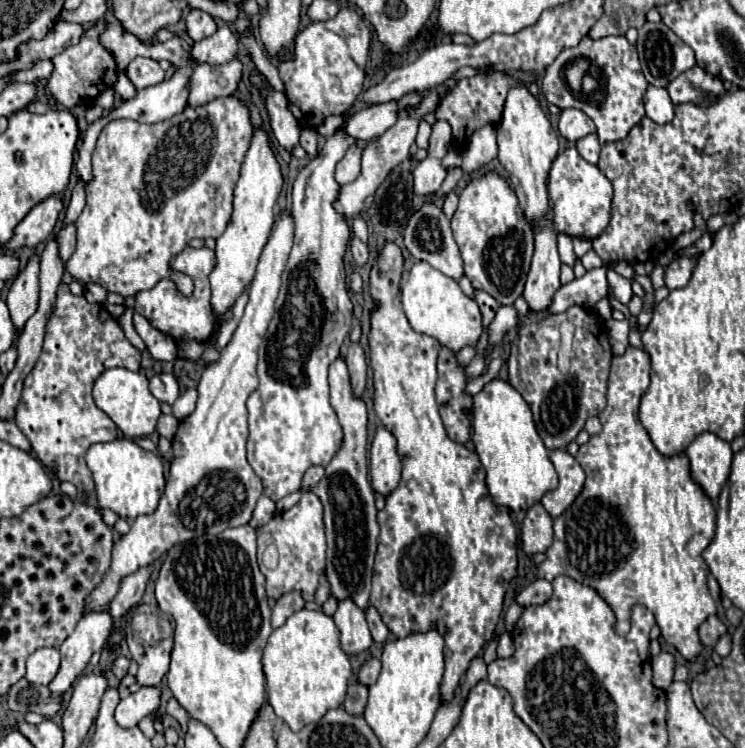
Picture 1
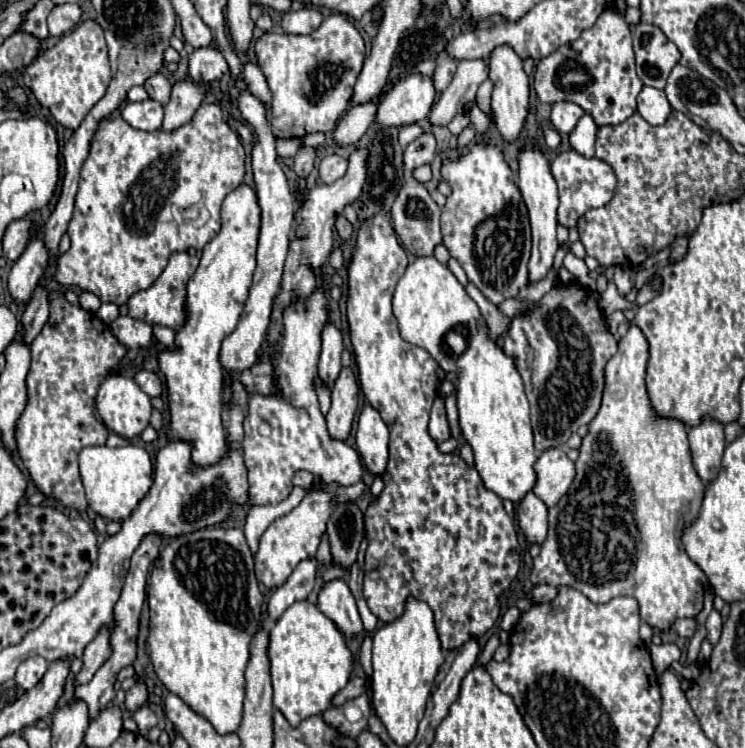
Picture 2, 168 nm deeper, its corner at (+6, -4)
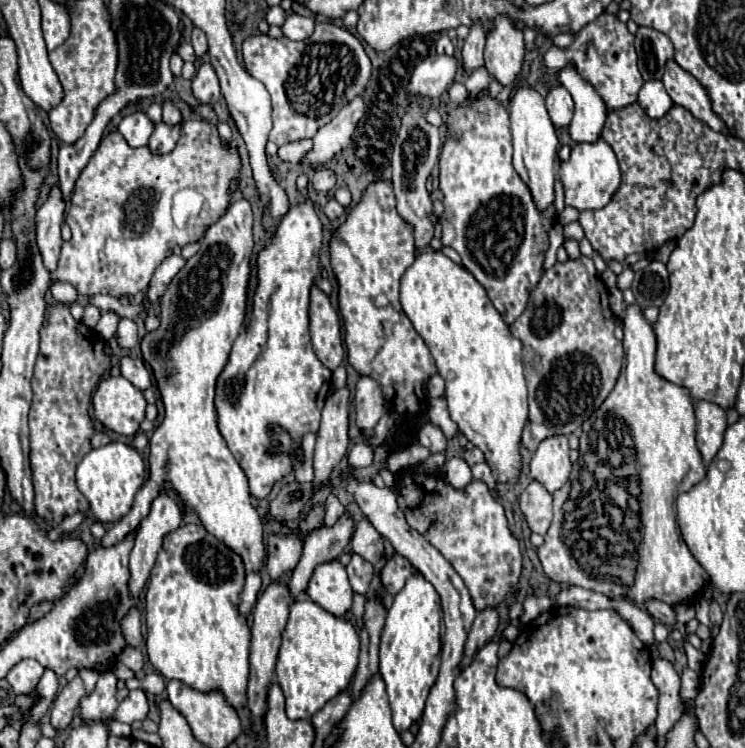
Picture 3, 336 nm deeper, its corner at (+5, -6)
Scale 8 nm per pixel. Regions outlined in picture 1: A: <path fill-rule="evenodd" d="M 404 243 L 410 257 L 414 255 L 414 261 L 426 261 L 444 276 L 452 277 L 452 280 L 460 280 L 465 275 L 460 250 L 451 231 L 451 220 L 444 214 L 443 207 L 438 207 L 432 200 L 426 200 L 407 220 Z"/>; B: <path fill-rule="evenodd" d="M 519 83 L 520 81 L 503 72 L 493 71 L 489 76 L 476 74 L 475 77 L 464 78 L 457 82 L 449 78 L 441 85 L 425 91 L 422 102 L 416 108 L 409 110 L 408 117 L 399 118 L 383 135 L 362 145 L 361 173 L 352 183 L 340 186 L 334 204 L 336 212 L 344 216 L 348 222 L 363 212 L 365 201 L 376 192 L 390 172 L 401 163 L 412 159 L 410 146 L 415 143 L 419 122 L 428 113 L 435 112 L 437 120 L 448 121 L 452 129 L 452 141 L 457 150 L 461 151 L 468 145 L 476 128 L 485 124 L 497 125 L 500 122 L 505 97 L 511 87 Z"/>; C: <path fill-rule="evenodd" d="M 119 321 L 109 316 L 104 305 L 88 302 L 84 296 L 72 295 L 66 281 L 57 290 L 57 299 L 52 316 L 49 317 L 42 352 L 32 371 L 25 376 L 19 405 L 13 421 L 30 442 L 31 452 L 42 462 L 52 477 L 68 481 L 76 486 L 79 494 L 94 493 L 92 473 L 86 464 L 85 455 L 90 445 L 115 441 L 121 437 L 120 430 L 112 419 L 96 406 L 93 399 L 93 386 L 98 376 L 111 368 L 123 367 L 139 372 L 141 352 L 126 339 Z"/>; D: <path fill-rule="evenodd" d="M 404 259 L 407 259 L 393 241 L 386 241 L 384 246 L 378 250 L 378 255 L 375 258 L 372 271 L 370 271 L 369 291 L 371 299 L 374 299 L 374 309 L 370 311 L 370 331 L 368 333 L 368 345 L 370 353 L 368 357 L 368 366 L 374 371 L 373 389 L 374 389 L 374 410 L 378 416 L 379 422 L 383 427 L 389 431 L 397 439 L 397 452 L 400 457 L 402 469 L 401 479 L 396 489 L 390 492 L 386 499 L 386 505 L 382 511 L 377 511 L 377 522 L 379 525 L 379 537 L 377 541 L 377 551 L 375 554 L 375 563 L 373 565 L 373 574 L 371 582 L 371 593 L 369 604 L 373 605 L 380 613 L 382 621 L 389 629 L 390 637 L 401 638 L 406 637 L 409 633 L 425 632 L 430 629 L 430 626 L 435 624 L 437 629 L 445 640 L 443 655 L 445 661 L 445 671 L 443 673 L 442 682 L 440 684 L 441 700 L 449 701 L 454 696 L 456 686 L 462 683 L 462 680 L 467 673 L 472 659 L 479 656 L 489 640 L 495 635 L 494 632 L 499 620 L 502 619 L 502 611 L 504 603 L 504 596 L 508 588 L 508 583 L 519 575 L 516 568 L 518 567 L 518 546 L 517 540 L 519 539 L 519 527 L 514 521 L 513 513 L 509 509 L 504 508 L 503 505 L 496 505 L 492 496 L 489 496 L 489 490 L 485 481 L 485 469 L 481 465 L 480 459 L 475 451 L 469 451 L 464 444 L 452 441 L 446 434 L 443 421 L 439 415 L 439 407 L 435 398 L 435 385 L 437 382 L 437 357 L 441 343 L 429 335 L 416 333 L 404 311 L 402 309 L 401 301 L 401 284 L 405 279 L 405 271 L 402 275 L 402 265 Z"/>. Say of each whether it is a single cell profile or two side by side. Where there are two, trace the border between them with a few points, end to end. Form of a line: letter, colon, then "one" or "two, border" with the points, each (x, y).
A: one
B: two, border (456, 82), (438, 100), (435, 111)
C: one
D: one

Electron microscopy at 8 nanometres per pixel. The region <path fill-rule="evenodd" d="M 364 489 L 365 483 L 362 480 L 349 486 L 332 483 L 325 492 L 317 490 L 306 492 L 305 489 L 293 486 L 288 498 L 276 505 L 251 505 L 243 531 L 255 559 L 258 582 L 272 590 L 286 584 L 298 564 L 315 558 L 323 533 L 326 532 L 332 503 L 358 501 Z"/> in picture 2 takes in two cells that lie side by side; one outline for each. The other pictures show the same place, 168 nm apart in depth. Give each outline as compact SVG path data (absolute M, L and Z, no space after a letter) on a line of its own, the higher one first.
M362 480L349 486L332 483L328 491L312 490L307 492L307 495L290 513L275 519L259 537L256 554L253 554L258 582L272 590L286 584L288 577L297 568L298 564L315 558L323 533L326 532L326 524L331 515L332 503L335 501L358 501L364 489L365 483Z
M293 486L293 490L290 495L288 495L288 498L280 501L280 503L276 505L254 504L250 506L243 531L246 536L246 542L248 542L253 554L256 554L259 537L266 531L266 528L268 528L275 519L278 519L278 517L290 513L306 495L307 492L305 489Z

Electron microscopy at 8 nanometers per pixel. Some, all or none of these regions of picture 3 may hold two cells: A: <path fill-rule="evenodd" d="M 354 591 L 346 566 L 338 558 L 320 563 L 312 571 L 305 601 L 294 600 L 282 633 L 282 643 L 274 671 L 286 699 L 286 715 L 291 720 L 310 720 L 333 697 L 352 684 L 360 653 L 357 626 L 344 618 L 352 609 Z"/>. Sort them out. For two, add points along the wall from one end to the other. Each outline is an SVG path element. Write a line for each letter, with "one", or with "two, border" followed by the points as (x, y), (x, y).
A: two, border (305, 597), (310, 597), (325, 609), (337, 616), (343, 617)

